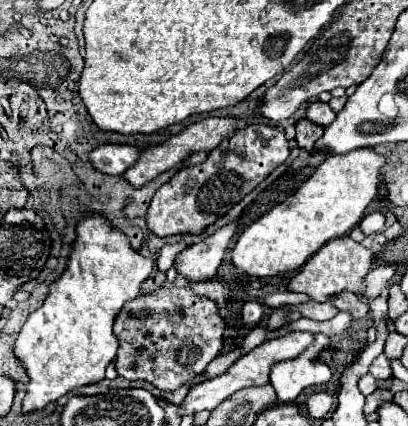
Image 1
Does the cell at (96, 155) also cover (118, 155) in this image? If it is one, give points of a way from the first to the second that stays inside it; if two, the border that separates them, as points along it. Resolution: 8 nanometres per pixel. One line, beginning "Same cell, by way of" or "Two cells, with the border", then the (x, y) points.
Same cell, by way of (107, 152)

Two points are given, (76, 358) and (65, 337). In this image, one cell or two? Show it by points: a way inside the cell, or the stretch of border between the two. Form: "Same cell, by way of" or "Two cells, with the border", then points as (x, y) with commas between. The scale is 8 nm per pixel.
Same cell, by way of (74, 346)

